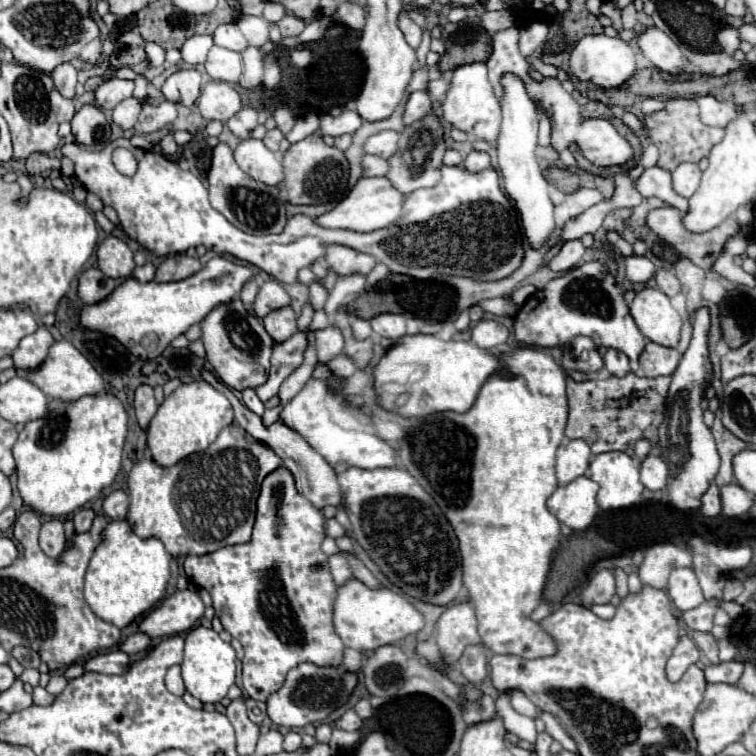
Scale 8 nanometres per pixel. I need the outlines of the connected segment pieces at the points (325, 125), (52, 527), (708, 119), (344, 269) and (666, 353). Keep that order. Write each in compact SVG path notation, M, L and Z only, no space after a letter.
M345 108L337 118L325 114L321 116L321 134L329 134L329 136L343 136L343 134L353 134L361 128L363 118L355 112Z
M49 520L49 522L41 524L39 546L51 558L57 558L63 552L65 534L63 534L63 522L61 520Z
M703 96L703 98L697 98L697 102L701 108L701 122L707 126L725 128L737 116L737 110L731 104L719 102L717 98Z
M331 244L327 246L327 254L323 256L327 266L337 272L339 276L349 276L349 274L363 274L367 276L373 266L377 264L375 258L371 258L371 254L363 254L359 250L351 250L347 246L339 246L339 244Z
M647 342L645 350L639 356L639 376L657 378L657 376L671 376L679 364L681 352L677 348L659 346L655 342Z

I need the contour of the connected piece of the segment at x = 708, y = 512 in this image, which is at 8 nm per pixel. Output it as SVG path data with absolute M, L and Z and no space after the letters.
M711 484L709 490L703 496L703 506L701 506L701 514L705 516L719 516L721 514L721 494L719 494L719 486Z

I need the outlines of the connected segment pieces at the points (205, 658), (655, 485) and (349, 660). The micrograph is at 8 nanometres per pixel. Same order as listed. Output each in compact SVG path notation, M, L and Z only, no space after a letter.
M197 626L185 636L185 658L181 664L183 682L189 694L199 698L203 704L217 704L225 698L227 690L235 682L235 650L223 642L213 628Z
M647 456L639 464L639 474L641 474L641 482L643 482L645 488L663 490L665 484L667 484L669 466L659 456Z
M347 648L347 650L345 650L345 654L343 654L343 668L345 668L345 670L355 672L355 670L359 670L359 668L361 668L361 662L363 662L361 652L351 650L351 648Z

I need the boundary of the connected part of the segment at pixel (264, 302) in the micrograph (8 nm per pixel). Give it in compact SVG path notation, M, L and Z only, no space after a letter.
M267 280L263 282L255 302L253 302L253 312L263 318L267 316L271 310L277 310L281 306L289 304L289 294L281 288L281 284L277 280Z

